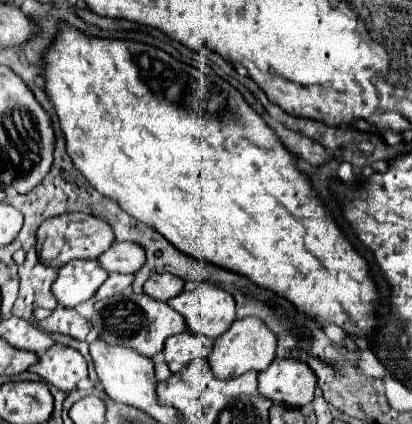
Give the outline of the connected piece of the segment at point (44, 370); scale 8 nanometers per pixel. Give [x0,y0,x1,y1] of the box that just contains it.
[29,344,87,394]

